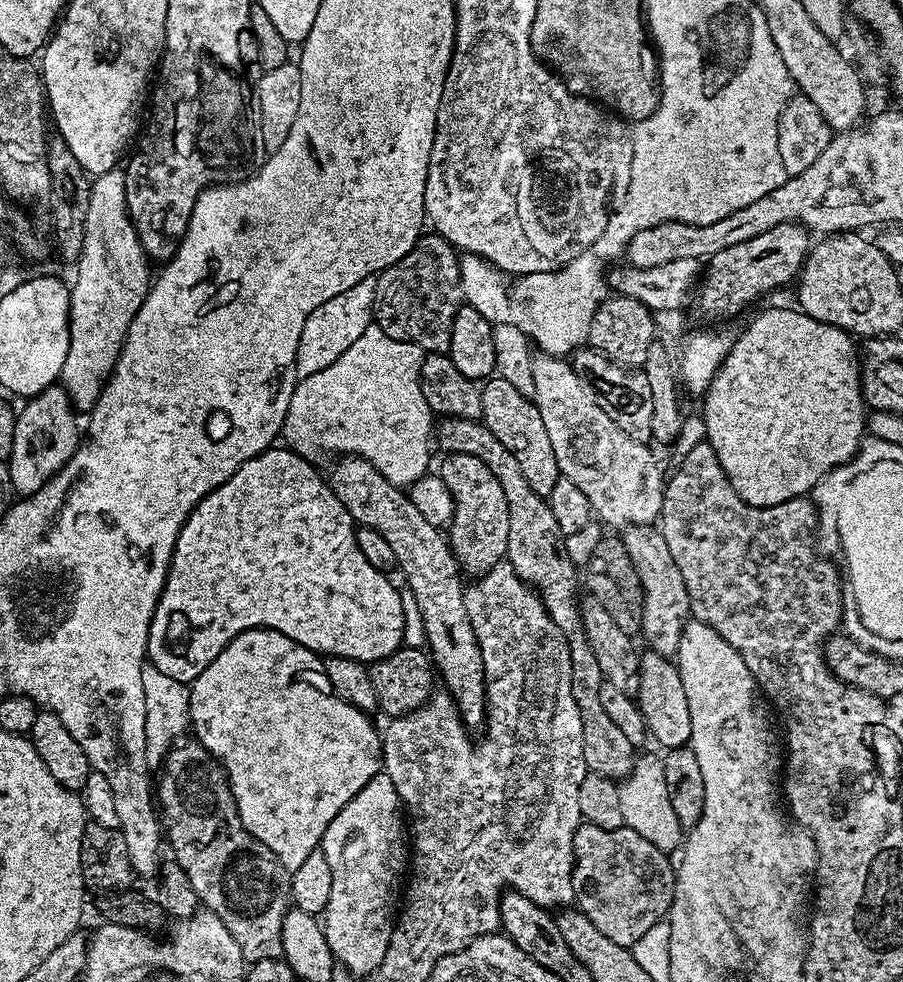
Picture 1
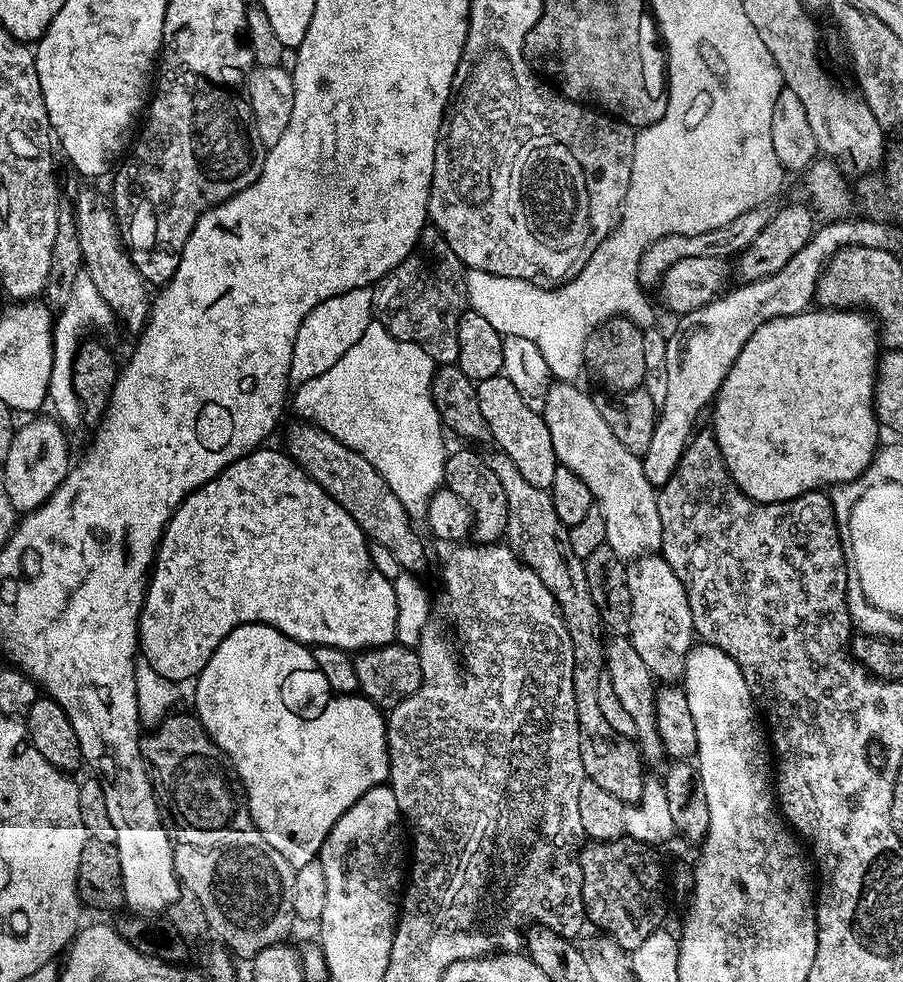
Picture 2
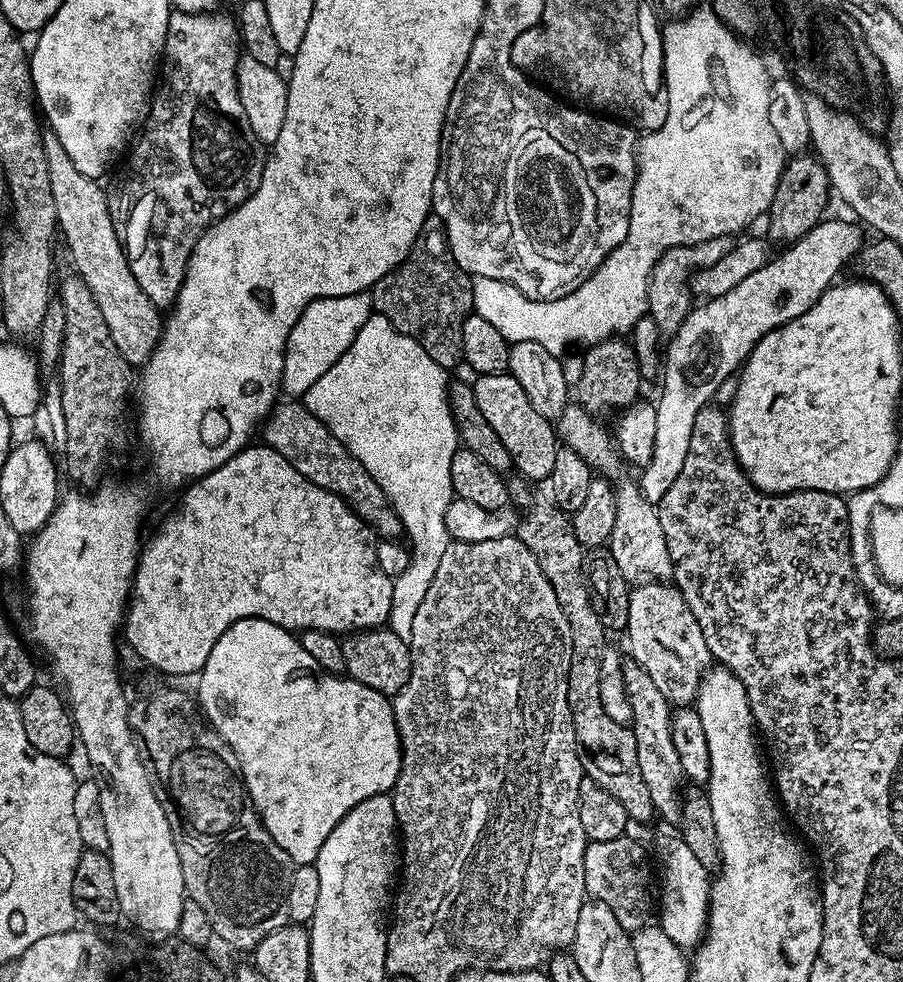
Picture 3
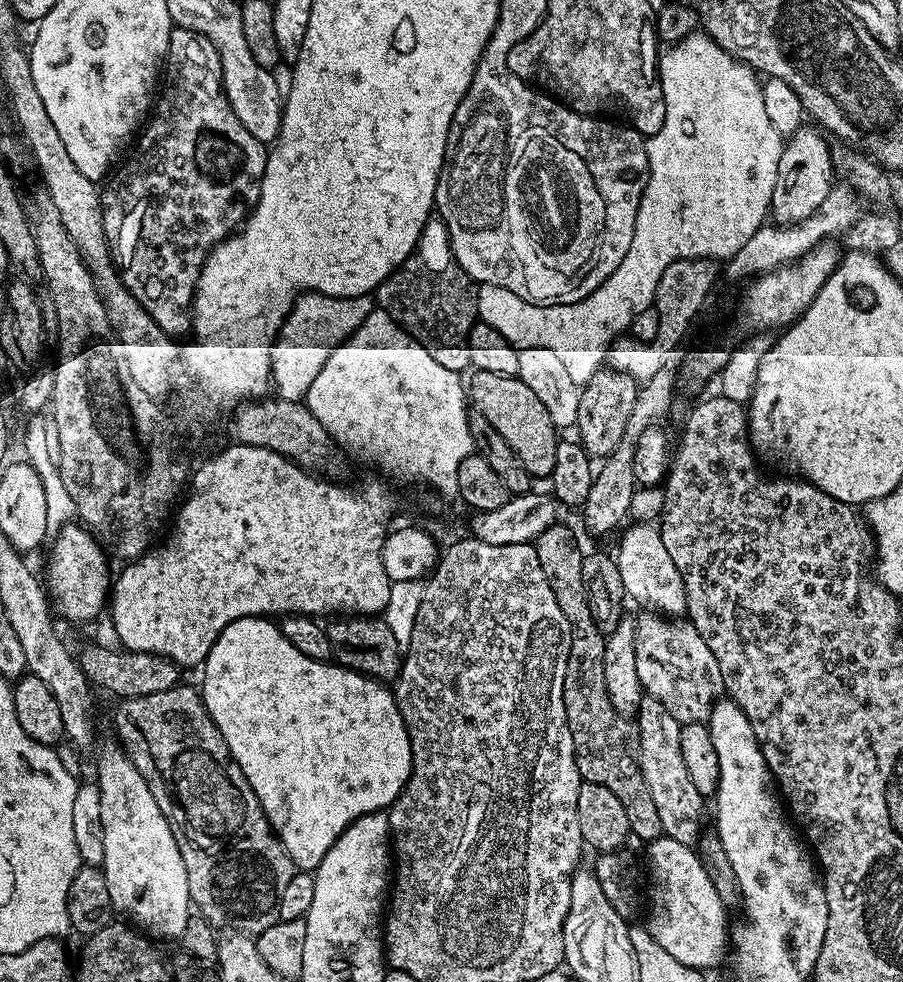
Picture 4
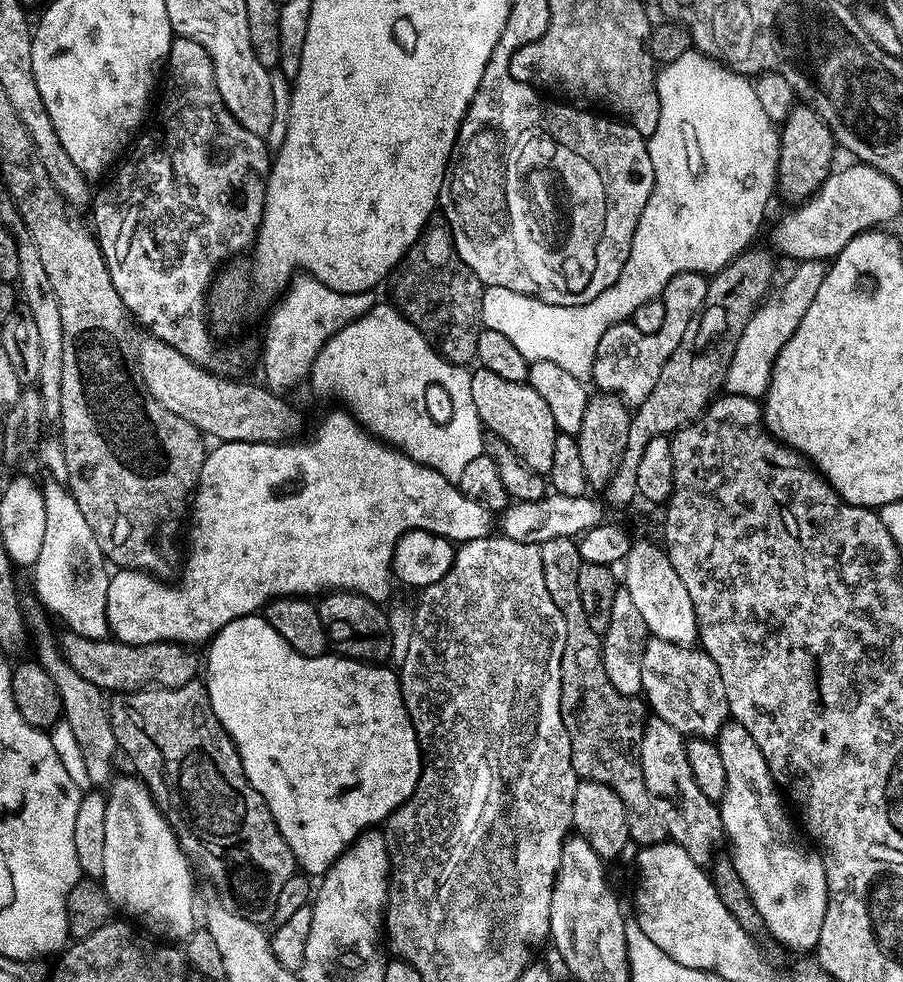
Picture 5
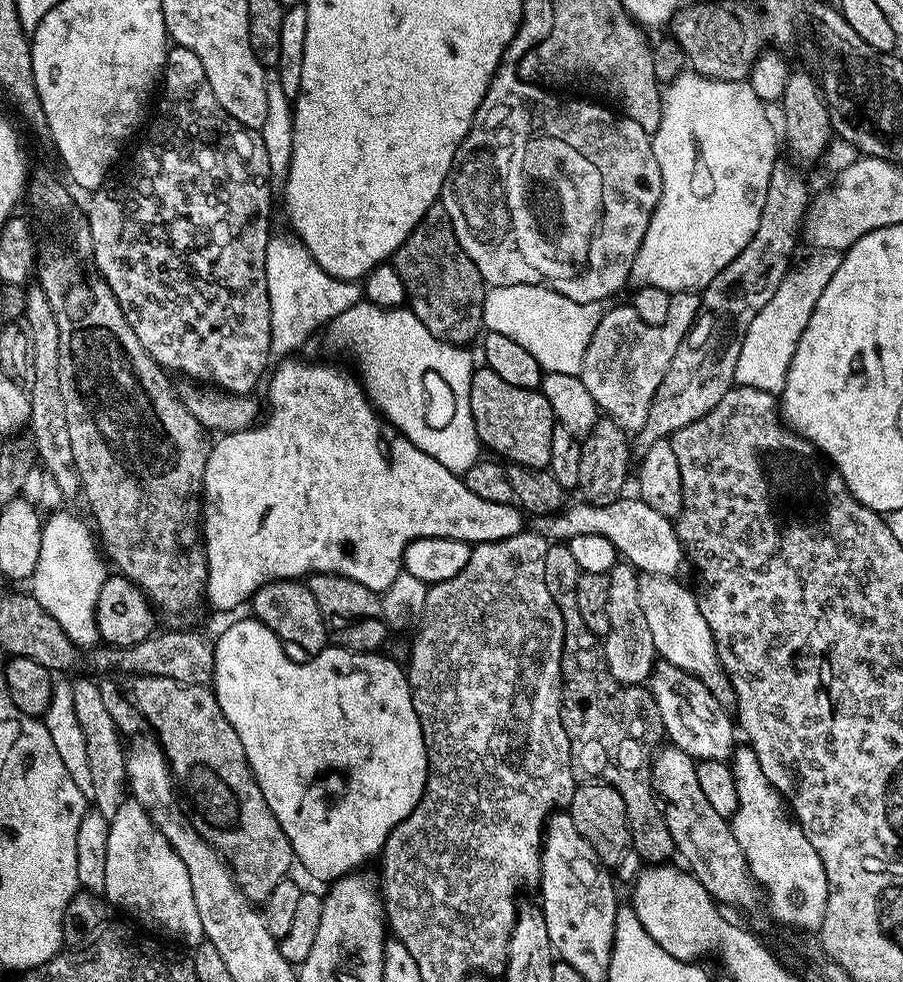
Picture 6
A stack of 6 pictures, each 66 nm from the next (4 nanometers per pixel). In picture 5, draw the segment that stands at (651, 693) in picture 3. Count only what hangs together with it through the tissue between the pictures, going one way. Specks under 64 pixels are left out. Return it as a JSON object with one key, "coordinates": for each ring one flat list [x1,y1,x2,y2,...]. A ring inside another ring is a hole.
{"coordinates":[[654,714,649,715,640,743,640,765,646,790,653,801,661,805,668,804,668,809,663,809,662,815,670,840,682,846,694,862,701,866,711,865,718,852,716,847,720,843,723,845,726,840,724,823,720,817,717,801,706,798,698,782,694,782,694,773,690,770,690,758,686,758,684,735,674,730,670,722]]}

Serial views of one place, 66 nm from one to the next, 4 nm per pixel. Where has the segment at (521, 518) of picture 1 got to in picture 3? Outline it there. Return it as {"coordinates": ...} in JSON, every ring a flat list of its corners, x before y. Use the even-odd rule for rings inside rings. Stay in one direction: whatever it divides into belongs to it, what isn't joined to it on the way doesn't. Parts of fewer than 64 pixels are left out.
{"coordinates":[[523,478,515,479,507,481,508,499,517,509,528,508,528,513,525,516,523,513,519,521,518,535,530,554,538,558,538,566,542,566,546,582,554,586,554,598,558,598,558,606,562,606,566,622,570,622,572,653,568,671,568,705,576,746,580,753,580,767,584,769,587,779,598,782,602,790,618,798,629,821,648,824,656,816,656,807,654,802,650,802,650,789,638,770,638,746,634,742,634,734,631,727,614,722,614,718,610,718,610,714,602,710,602,697,598,694,598,673,602,670,606,629,598,614,594,614,594,606,588,593,588,583,584,577,586,549,579,544,572,529,572,521,565,513,551,502,536,504,536,496,532,493,533,485]]}

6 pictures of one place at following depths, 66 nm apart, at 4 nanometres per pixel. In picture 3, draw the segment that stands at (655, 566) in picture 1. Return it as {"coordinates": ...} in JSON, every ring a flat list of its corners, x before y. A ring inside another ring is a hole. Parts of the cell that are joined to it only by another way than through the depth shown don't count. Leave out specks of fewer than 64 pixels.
{"coordinates":[[653,582,635,585,630,591,630,614,628,615,628,648,632,651,631,659,658,685,658,690,673,706,688,706,695,701,700,689,700,679,713,663,710,650,706,646,706,638,702,634,702,626,698,626,698,618,686,606,684,593,668,582]]}

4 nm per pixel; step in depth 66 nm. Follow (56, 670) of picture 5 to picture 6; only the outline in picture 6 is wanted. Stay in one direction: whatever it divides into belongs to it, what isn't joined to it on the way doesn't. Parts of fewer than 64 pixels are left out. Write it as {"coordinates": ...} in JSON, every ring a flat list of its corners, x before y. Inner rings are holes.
{"coordinates":[[72,680,75,717,82,728,83,737,86,740,87,765,90,766,92,789,94,798,90,801,91,807,98,814,102,814,107,820,112,820,114,814,118,814,118,806,126,798,126,755,125,745,120,745,122,733,116,727,114,718,110,718,110,710,102,703,99,683,92,680]]}

